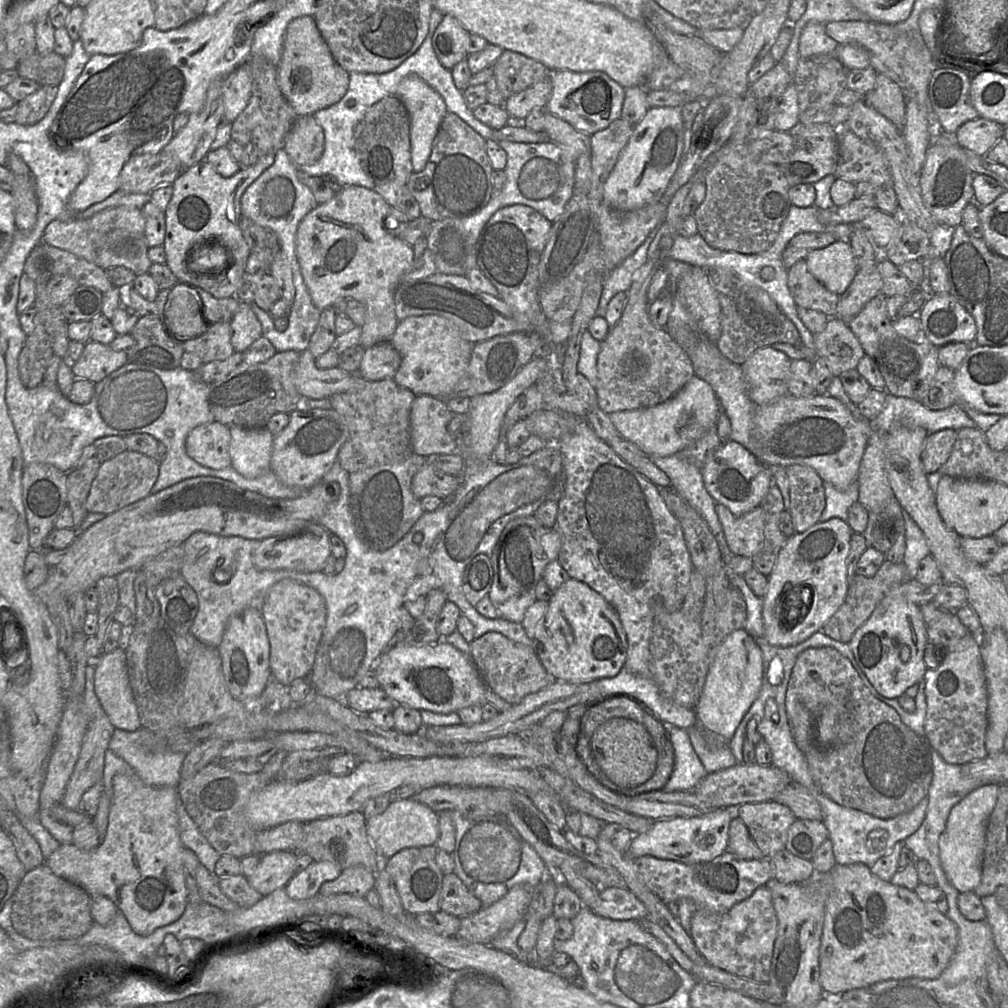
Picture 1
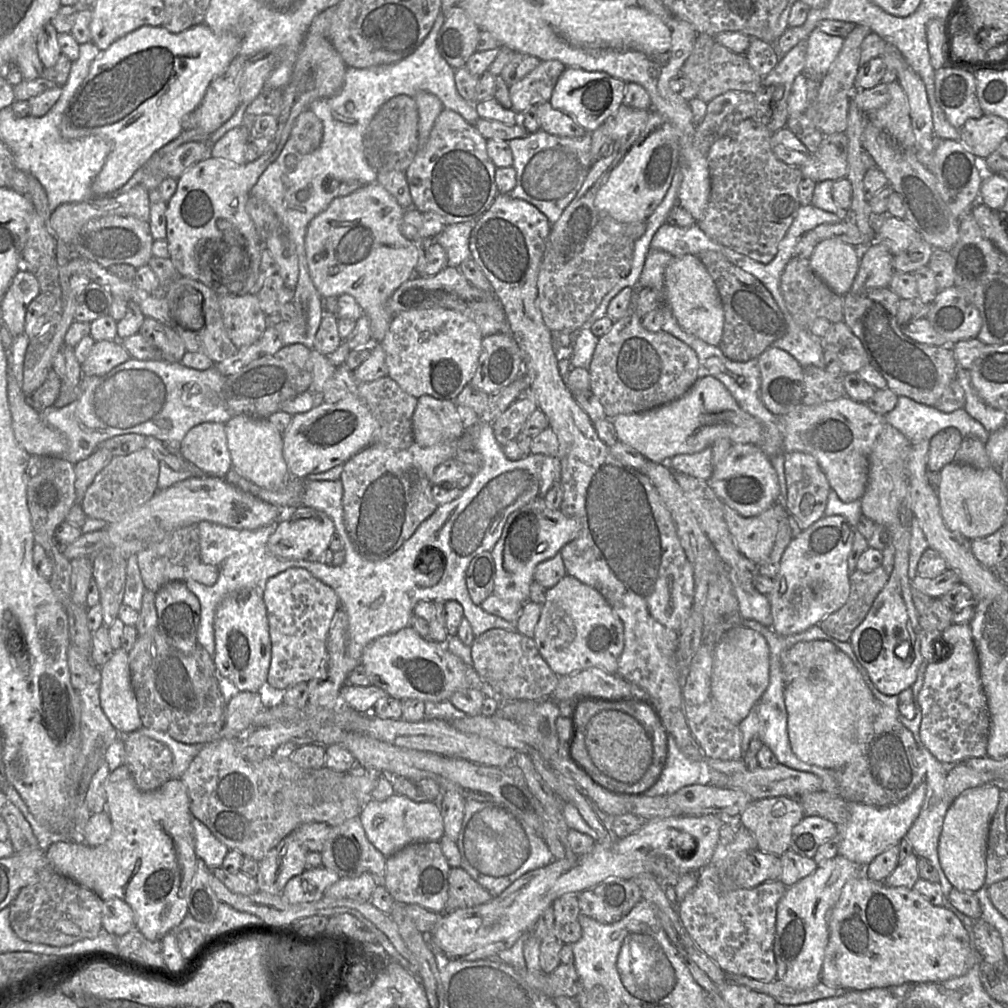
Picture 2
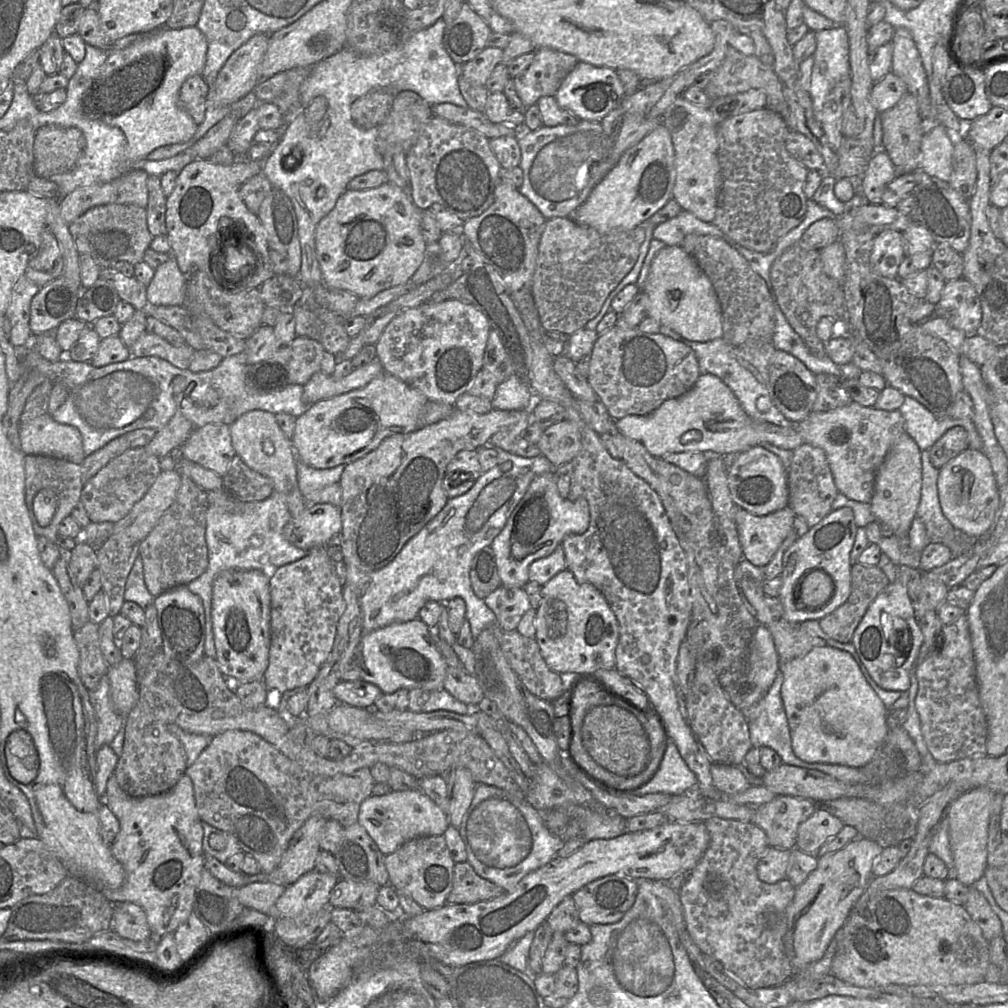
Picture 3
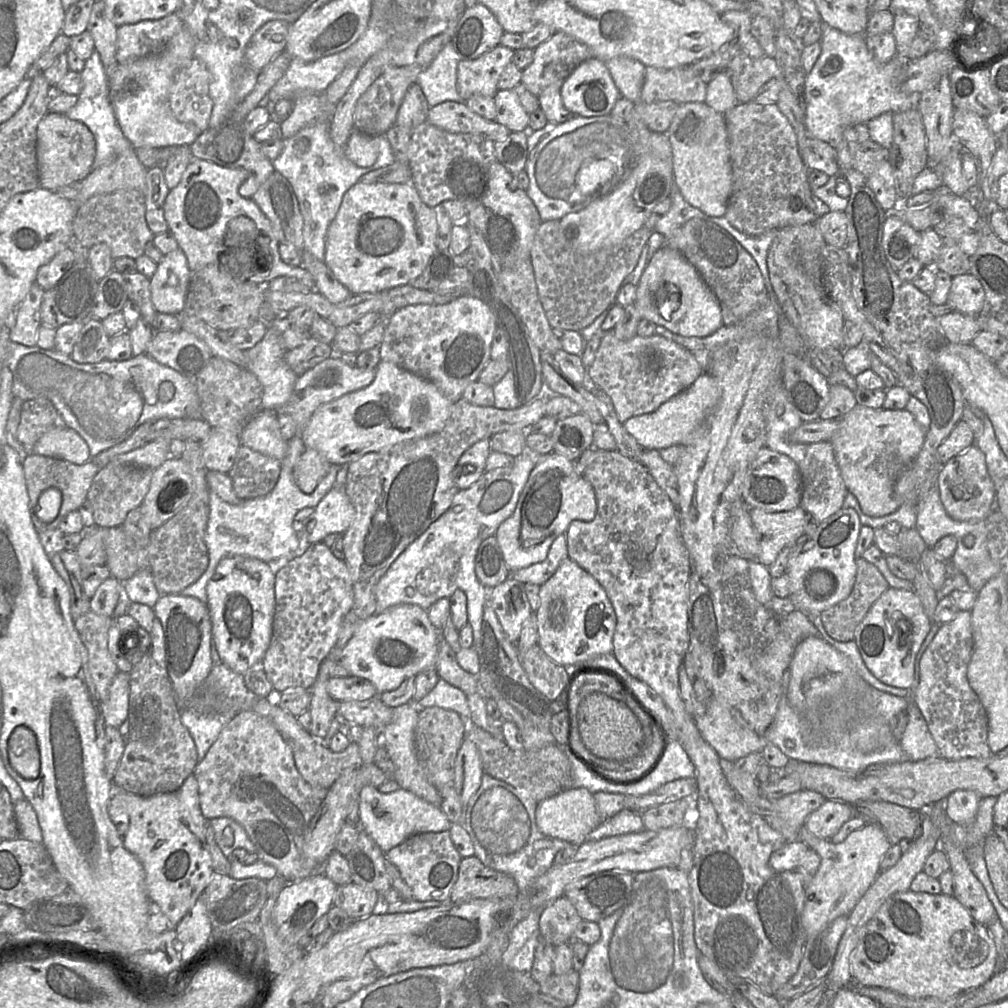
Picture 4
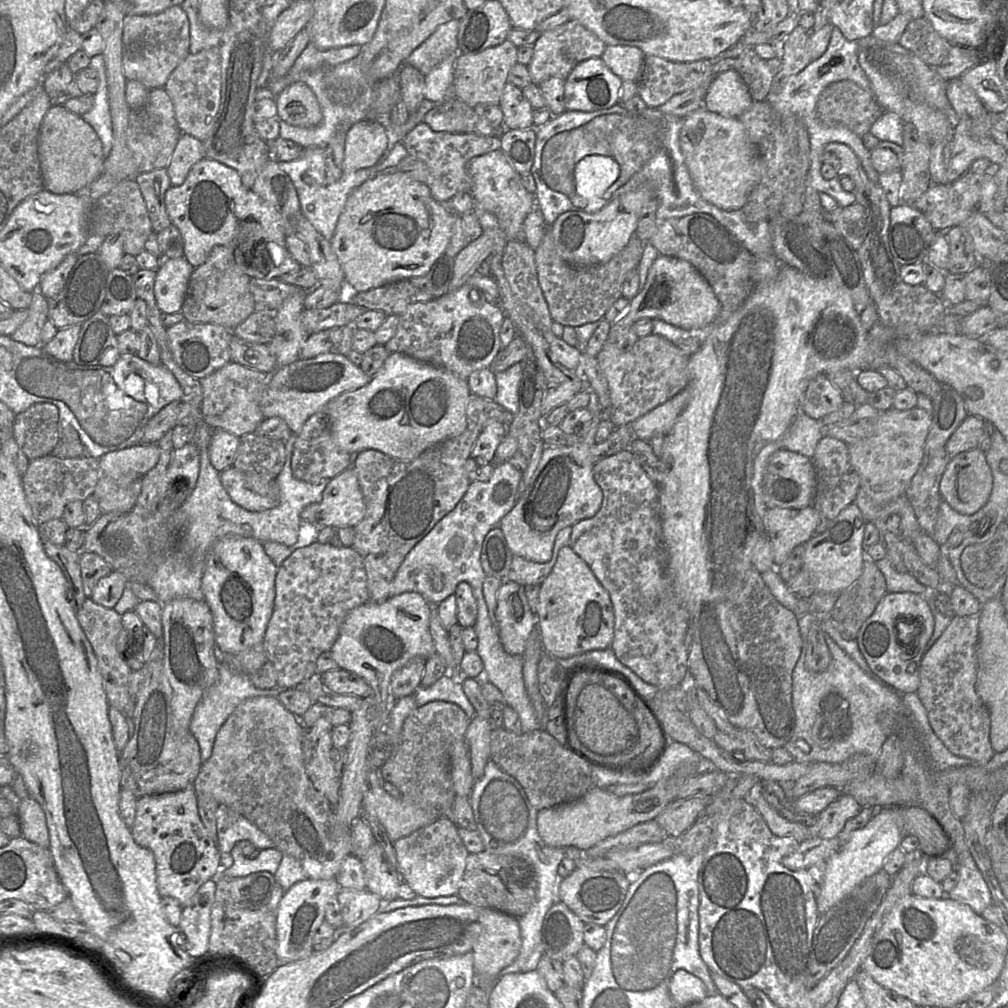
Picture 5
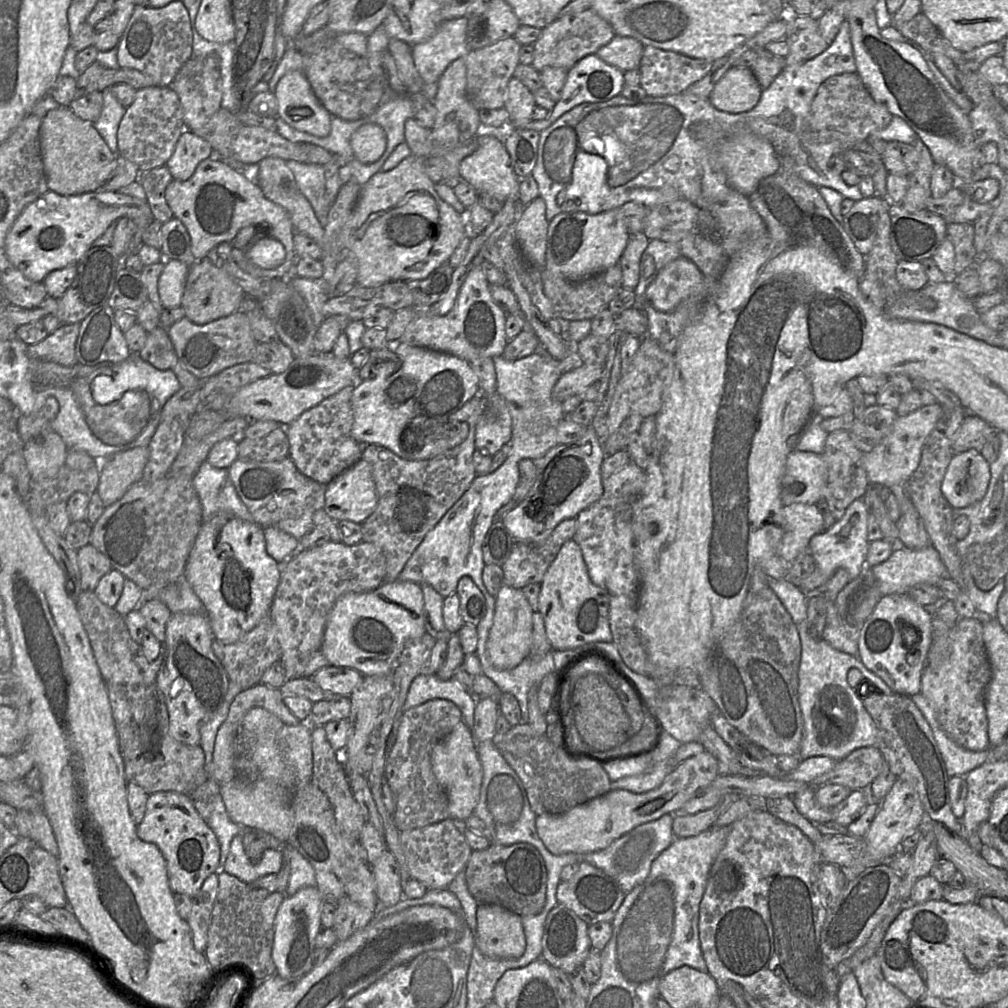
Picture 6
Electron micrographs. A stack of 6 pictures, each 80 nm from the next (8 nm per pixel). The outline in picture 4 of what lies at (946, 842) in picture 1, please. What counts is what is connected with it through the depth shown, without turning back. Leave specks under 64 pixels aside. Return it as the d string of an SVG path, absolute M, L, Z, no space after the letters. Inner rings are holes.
M956 790L947 798L946 814L958 826L967 828L974 820L981 796L971 790Z

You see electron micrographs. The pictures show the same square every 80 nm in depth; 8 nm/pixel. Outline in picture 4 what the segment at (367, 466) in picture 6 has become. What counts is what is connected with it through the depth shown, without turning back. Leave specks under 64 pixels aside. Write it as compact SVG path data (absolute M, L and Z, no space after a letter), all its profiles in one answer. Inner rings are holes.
M333 486L314 507L311 517L302 522L295 520L294 528L299 539L307 533L306 539L310 544L314 544L323 542L328 534L344 533L354 515L355 510L345 488Z

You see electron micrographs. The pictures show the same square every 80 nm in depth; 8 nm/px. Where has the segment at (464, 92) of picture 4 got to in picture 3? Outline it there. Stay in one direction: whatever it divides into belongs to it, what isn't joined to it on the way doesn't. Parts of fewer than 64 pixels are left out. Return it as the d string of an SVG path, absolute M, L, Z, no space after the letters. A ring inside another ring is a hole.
M486 47L475 58L460 66L460 74L469 82L484 86L493 69L502 63L503 49Z

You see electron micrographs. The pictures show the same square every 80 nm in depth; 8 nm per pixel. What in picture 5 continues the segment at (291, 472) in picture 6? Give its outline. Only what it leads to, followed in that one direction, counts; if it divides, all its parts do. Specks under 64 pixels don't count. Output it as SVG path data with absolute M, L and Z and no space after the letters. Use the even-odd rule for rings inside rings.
M231 466L220 472L220 481L230 499L246 510L263 511L279 504L276 480L251 477Z

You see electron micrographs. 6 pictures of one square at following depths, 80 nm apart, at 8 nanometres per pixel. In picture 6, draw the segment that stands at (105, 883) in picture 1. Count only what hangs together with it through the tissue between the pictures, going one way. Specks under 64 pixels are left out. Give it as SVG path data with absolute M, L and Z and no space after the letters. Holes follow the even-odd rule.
M150 793L145 815L137 824L137 835L143 841L157 845L162 852L166 861L169 885L174 893L194 897L205 879L212 873L218 873L221 854L219 841L208 822L195 808L189 793Z

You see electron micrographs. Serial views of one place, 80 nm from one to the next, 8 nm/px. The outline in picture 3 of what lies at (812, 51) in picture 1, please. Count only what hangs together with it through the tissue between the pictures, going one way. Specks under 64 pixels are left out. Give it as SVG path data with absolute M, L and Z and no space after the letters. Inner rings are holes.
M839 25L839 27L832 29L816 31L815 37L816 49L813 53L814 64L808 93L812 101L814 115L819 122L819 114L831 90L842 79L850 76L849 38L844 25Z

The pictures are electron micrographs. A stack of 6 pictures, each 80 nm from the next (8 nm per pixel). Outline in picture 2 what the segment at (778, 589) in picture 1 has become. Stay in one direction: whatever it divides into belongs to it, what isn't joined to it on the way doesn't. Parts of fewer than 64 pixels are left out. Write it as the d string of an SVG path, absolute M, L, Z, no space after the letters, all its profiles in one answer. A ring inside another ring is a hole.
M841 515L823 516L807 530L793 538L785 549L780 567L774 579L774 587L768 596L771 614L771 628L779 635L790 636L799 634L808 628L819 625L828 615L840 609L847 601L850 593L850 575L848 570L848 556L852 548L855 528ZM810 587L813 591L811 601L797 601L795 589Z

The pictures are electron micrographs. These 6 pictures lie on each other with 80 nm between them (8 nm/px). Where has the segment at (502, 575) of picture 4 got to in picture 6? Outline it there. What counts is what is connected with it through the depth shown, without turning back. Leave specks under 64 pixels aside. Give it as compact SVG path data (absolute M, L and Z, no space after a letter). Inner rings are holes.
M501 521L493 522L482 545L484 563L502 566L510 555L514 541Z

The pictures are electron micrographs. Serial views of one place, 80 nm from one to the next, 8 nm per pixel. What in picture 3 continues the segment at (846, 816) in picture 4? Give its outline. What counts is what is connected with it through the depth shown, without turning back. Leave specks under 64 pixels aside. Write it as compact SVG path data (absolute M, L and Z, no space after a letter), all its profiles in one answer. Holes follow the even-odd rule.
M823 807L818 809L798 827L795 849L817 855L819 848L836 836L843 822Z

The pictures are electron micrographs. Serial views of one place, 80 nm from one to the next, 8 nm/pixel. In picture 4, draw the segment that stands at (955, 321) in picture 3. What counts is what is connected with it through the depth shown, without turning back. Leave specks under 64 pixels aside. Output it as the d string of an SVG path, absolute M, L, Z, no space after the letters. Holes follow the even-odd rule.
M970 273L952 279L947 305L954 311L978 316L985 300L985 291L980 281Z

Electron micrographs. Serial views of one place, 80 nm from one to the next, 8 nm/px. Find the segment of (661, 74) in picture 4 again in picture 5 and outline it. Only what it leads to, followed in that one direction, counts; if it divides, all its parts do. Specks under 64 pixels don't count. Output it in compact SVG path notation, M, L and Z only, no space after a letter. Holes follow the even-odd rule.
M646 55L637 81L646 107L658 108L672 96L705 86L712 77L712 60L674 62Z

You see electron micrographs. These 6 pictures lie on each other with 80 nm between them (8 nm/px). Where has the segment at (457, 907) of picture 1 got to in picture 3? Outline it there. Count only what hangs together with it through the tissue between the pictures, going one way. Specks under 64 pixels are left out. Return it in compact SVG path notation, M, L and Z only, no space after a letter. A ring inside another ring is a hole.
M465 861L454 866L452 890L447 903L473 904L496 898L505 892L502 887L479 876L472 865Z

